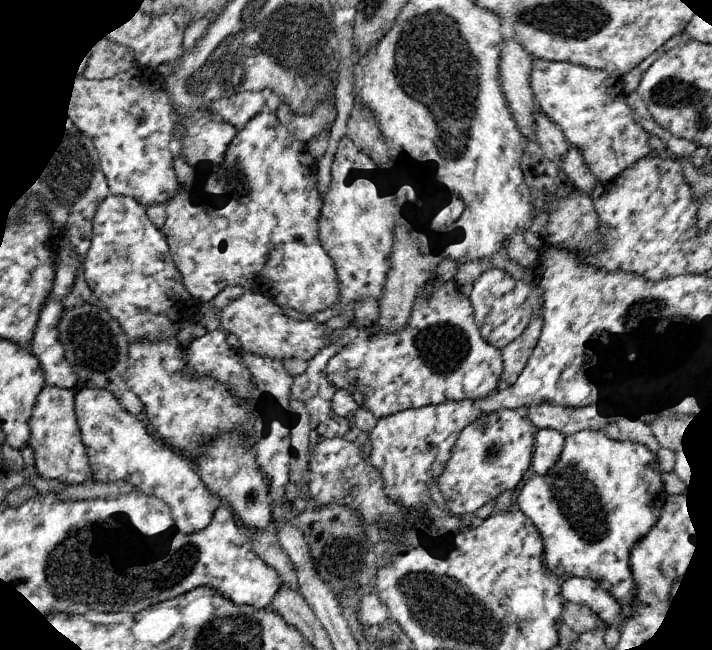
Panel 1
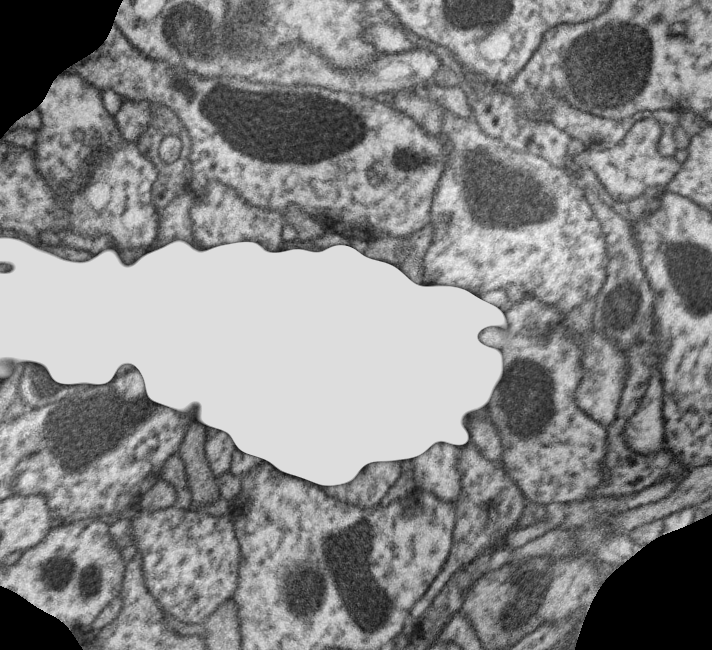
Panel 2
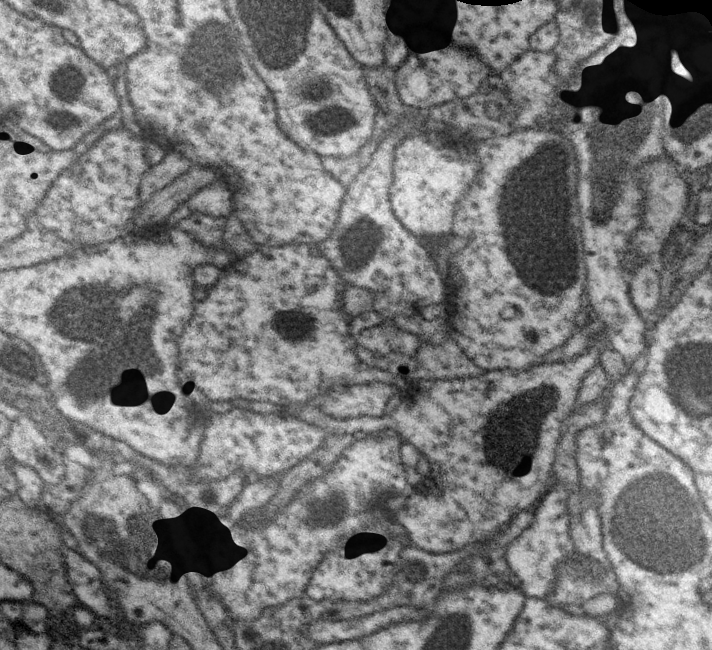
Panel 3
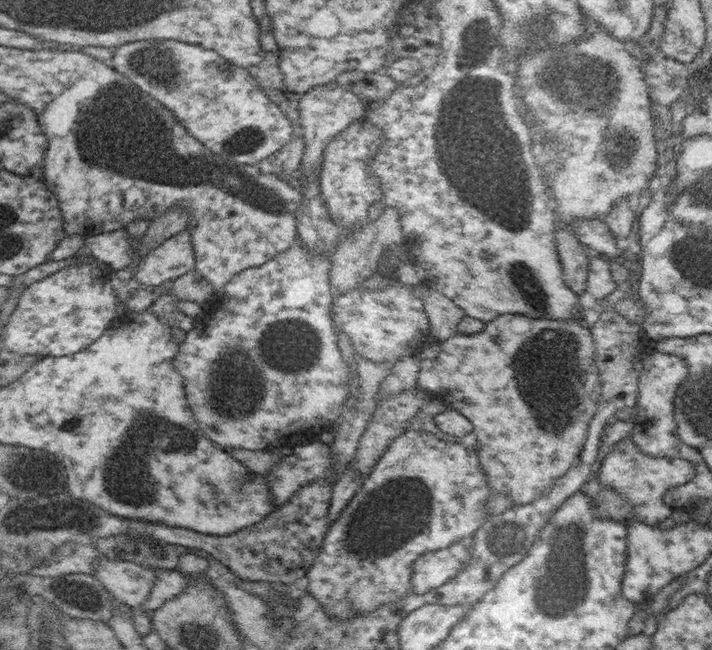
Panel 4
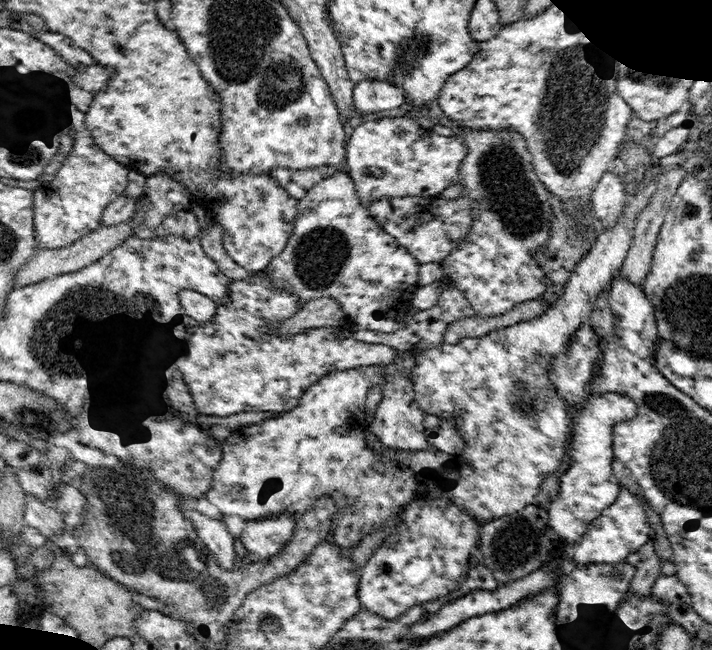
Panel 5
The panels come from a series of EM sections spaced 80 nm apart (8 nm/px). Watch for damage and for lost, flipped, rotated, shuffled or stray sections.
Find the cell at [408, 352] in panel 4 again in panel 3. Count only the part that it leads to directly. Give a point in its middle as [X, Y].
[383, 340]

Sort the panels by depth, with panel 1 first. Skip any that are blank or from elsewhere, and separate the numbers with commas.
1, 5, 3, 2, 4

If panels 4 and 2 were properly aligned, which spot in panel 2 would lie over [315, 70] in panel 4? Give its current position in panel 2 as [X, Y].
[135, 221]

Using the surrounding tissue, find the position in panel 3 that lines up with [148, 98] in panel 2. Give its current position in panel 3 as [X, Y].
[549, 80]

